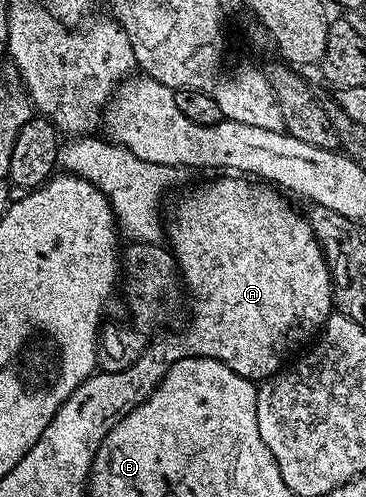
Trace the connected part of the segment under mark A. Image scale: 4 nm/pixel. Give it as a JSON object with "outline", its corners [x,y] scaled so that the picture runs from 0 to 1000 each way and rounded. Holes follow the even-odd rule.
{"outline":[[[601,352],[593,356],[601,356],[593,364],[568,364],[560,372],[541,374],[527,384],[525,396],[508,398],[484,416],[481,437],[470,445],[470,461],[464,453],[464,477],[470,469],[464,507],[481,519],[481,539],[489,555],[495,559],[503,555],[503,573],[514,579],[516,594],[525,596],[525,648],[492,672],[459,670],[451,678],[429,676],[413,688],[410,700],[423,706],[426,718],[454,722],[459,734],[475,732],[478,726],[489,726],[497,718],[628,722],[637,736],[658,738],[656,734],[667,734],[667,742],[661,740],[667,761],[691,771],[710,771],[760,748],[779,732],[781,720],[776,716],[787,710],[787,692],[795,686],[809,694],[820,694],[839,678],[855,676],[852,680],[861,680],[883,664],[885,648],[913,628],[907,553],[885,507],[874,503],[874,493],[863,487],[852,451],[842,447],[842,439],[828,427],[817,429],[803,414],[787,412],[790,398],[762,378],[730,368],[702,368],[667,352]],[[686,678],[689,702],[667,704],[667,686],[683,684]]]}

